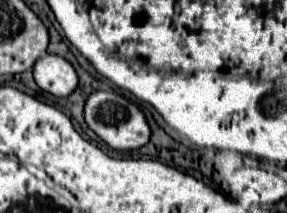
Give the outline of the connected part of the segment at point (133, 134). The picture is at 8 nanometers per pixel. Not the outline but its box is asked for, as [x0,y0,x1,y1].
[84,91,152,151]

